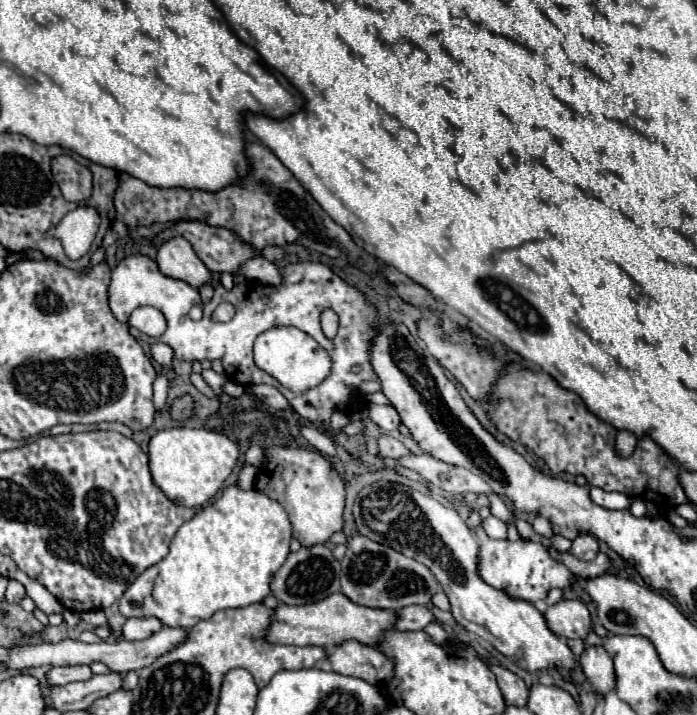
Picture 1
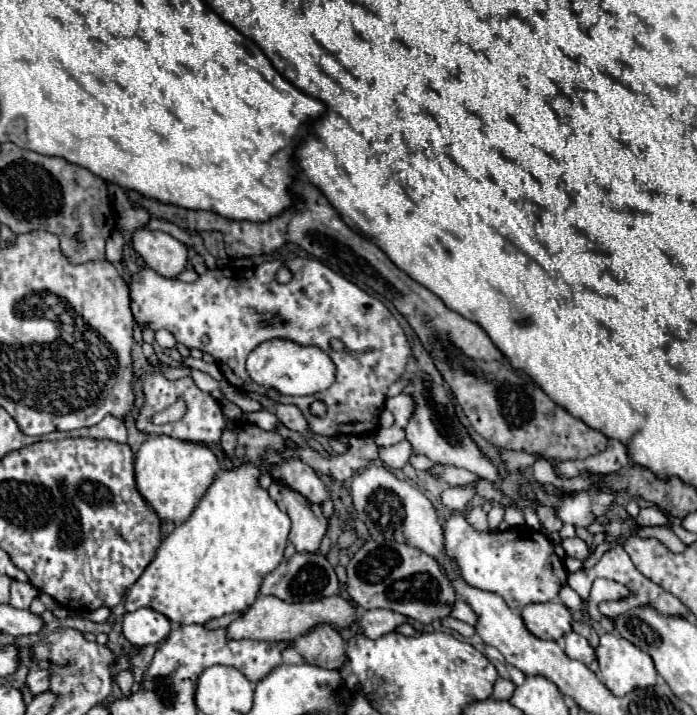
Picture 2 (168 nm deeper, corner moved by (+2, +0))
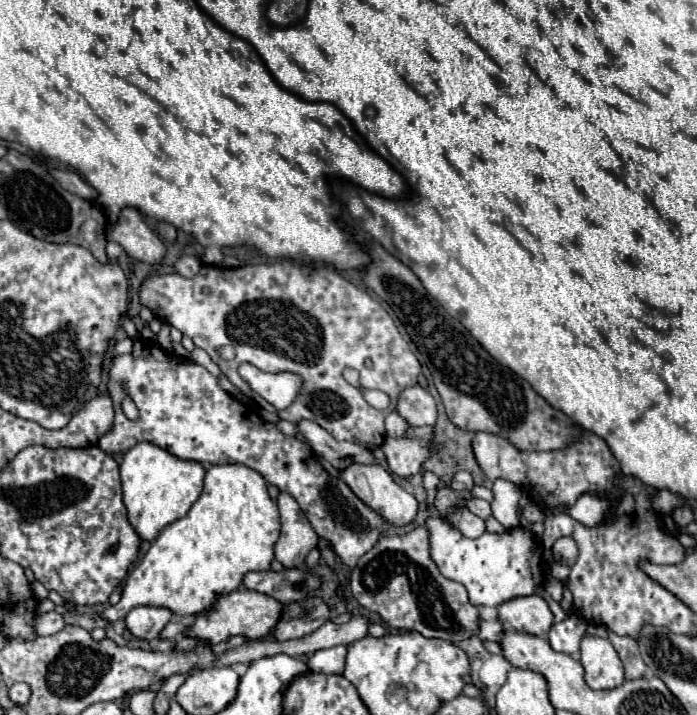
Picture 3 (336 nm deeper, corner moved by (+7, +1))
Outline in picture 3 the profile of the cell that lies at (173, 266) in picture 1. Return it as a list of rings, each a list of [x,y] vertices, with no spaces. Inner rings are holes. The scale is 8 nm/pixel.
[[[123,207],[117,223],[109,229],[109,239],[119,243],[125,253],[137,261],[155,265],[165,255],[163,241],[147,227],[141,213],[133,207]]]

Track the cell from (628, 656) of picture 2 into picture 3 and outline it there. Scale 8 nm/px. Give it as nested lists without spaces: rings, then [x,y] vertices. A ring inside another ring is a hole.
[[[585,635],[581,639],[581,665],[591,689],[613,689],[625,681],[623,663],[609,639]]]

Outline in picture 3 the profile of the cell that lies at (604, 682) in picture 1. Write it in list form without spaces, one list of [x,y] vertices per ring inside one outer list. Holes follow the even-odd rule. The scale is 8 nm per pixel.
[[[569,615],[565,621],[551,625],[547,633],[547,641],[559,653],[567,653],[567,655],[579,653],[579,643],[585,631],[587,631],[585,619],[579,615]]]

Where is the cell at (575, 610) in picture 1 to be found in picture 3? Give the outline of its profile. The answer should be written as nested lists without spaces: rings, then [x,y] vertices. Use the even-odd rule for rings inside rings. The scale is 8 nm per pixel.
[[[539,595],[513,597],[501,603],[497,609],[499,609],[499,621],[519,633],[541,637],[553,625],[553,613]]]

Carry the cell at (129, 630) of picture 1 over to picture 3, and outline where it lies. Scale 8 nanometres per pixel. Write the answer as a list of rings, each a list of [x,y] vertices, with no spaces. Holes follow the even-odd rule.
[[[135,607],[127,613],[125,623],[131,635],[151,641],[159,637],[161,629],[169,623],[171,615],[173,613],[165,607]]]

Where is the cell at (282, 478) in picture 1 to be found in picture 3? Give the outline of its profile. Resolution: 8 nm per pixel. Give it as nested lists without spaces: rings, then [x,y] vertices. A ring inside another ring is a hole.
[[[281,493],[277,505],[281,511],[281,537],[275,545],[275,559],[281,561],[287,569],[299,567],[305,555],[317,547],[319,537],[313,533],[309,521],[303,519],[301,509],[291,495]]]

